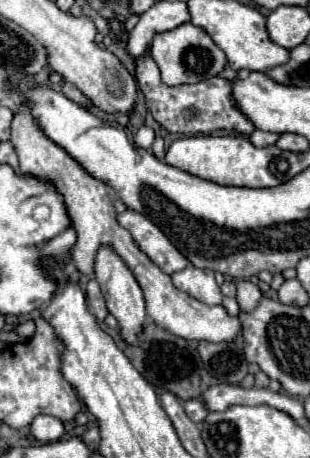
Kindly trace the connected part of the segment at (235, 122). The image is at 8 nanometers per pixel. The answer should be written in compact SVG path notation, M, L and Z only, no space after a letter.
M148 54L138 56L134 62L136 62L136 82L144 94L146 108L150 110L154 120L162 128L166 128L168 132L178 132L184 136L208 134L214 130L230 130L230 132L238 132L244 136L252 134L254 124L234 106L232 88L230 88L228 80L214 76L214 78L206 78L196 84L166 86L160 80L160 72L158 72L156 62Z

